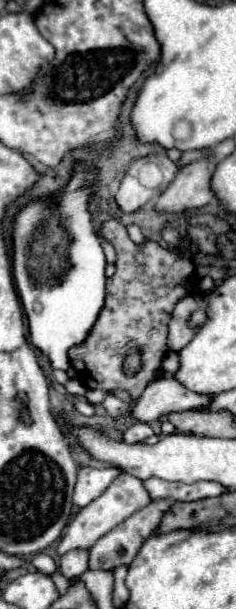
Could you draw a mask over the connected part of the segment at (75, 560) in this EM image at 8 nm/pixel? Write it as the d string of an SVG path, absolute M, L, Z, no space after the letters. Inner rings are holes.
M71 550L67 552L61 562L59 562L59 572L65 576L65 578L75 578L75 576L81 576L89 566L89 550Z

